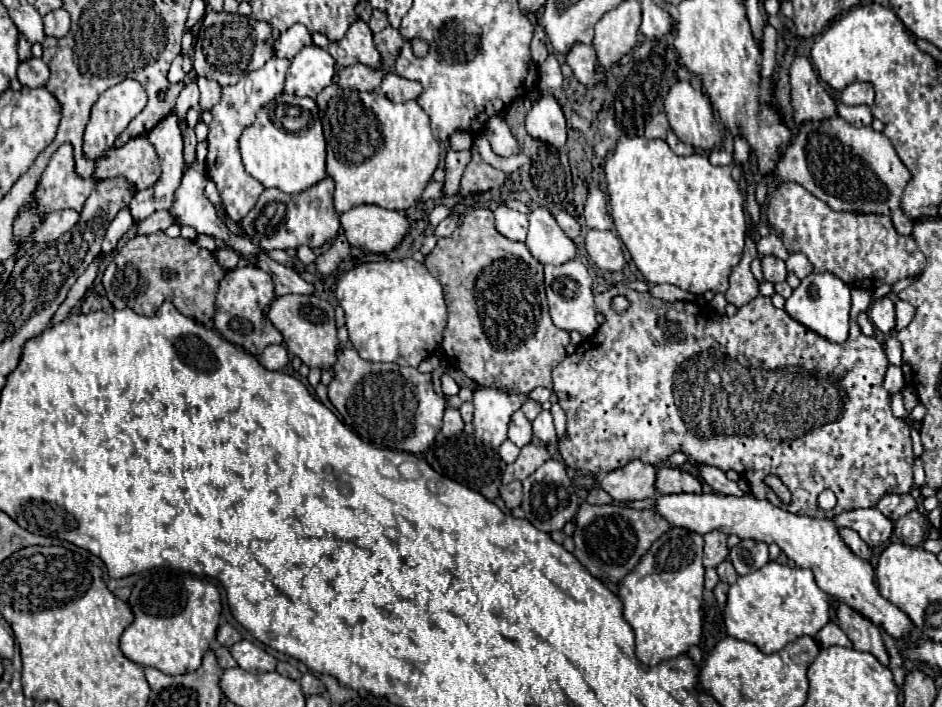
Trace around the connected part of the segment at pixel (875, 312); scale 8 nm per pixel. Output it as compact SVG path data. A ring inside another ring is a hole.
M884 296L880 300L876 300L872 306L870 306L870 318L872 318L872 324L884 332L884 334L890 334L896 326L896 318L894 318L894 302Z

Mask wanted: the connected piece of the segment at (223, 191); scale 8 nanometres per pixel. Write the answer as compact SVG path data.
M270 58L260 70L254 70L234 86L226 86L222 90L220 102L212 108L212 122L210 122L210 134L208 134L208 158L206 158L206 174L216 184L222 208L230 216L230 220L240 222L250 208L254 208L258 196L262 194L264 186L254 180L242 166L240 150L238 150L238 138L242 132L254 124L258 108L266 106L270 100L274 100L278 94L284 92L284 80L286 80L286 68L290 68L290 60L286 58Z

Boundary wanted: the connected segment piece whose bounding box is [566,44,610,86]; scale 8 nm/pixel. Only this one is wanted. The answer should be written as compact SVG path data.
M574 44L574 48L566 54L566 62L572 68L574 76L578 82L584 86L594 86L600 80L606 80L610 74L608 72L598 72L596 68L596 54L592 46L586 44Z

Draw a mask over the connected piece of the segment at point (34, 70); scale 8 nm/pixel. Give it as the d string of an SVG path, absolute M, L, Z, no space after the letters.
M30 58L18 66L18 80L28 88L40 88L48 78L50 70L40 58Z

